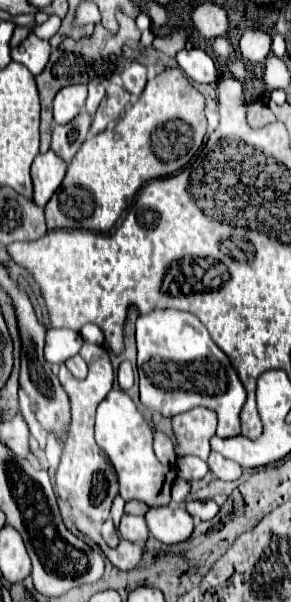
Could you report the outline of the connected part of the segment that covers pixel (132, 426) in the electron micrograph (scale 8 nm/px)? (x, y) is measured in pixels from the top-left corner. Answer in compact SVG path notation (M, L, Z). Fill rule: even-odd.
M114 389L108 397L100 403L96 415L96 443L106 453L110 463L114 465L120 481L120 495L124 501L136 499L150 507L156 505L156 497L164 487L166 473L170 467L162 465L154 451L152 451L152 427L142 417L134 401L128 397L126 391Z

